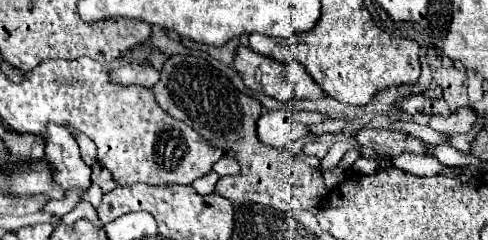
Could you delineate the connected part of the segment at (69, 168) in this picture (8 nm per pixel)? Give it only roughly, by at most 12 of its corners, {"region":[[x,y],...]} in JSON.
{"region":[[48,124],[56,182],[90,188],[92,168],[64,126]]}

